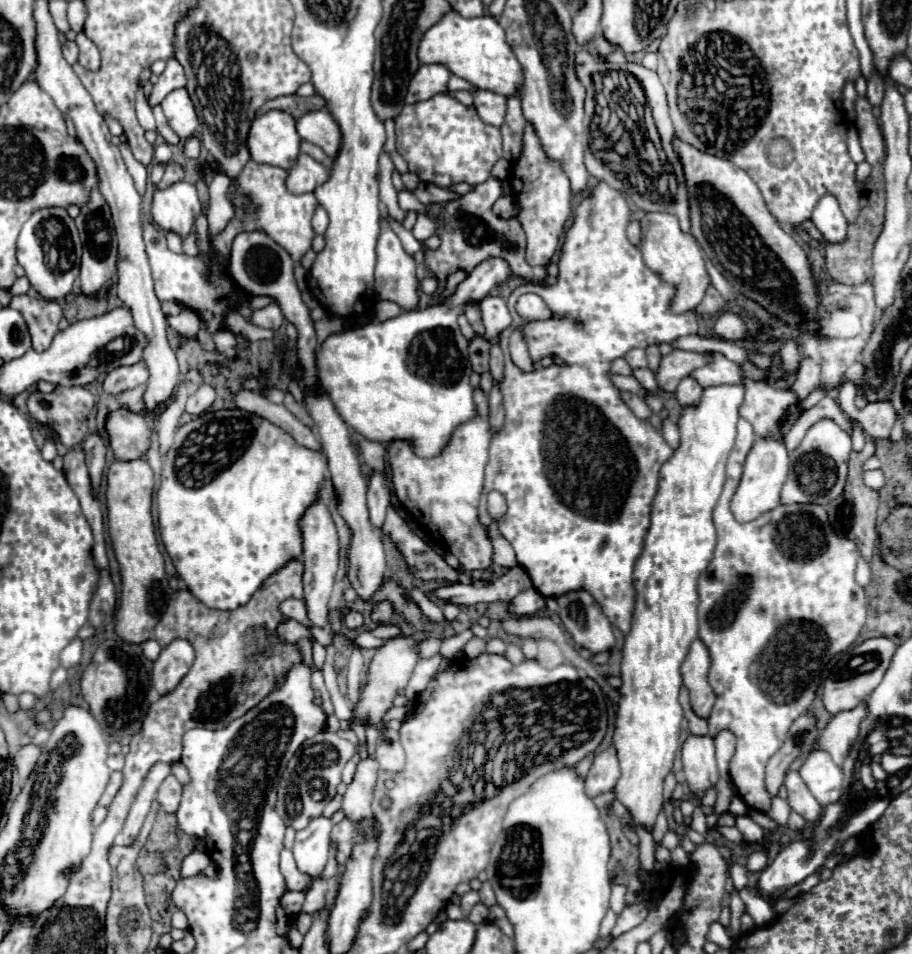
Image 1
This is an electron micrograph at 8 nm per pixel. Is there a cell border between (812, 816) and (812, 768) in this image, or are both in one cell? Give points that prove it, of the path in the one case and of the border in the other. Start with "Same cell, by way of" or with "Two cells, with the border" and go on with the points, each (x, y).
Two cells, with the border (797, 769), (808, 790), (823, 807)

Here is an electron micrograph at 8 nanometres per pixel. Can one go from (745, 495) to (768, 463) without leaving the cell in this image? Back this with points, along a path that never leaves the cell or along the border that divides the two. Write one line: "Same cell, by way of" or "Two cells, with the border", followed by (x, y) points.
Same cell, by way of (762, 480)

